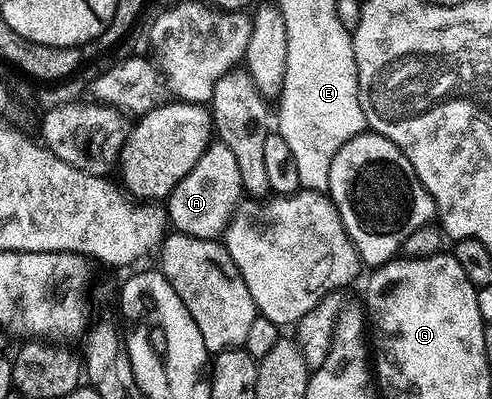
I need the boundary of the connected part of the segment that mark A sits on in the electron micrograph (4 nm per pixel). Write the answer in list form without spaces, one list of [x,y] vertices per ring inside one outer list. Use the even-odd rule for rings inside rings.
[[[215,141],[205,149],[205,153],[201,153],[197,165],[193,165],[193,169],[189,169],[189,173],[185,173],[185,177],[181,177],[179,184],[171,190],[165,200],[165,210],[170,226],[178,234],[214,239],[226,232],[227,224],[243,198],[237,161],[223,143]]]

